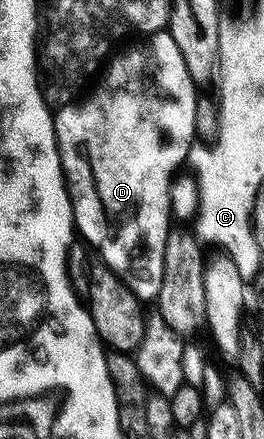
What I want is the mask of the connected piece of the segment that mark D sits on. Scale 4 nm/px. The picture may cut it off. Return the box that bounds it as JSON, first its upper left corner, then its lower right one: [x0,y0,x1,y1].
[52,32,198,302]

